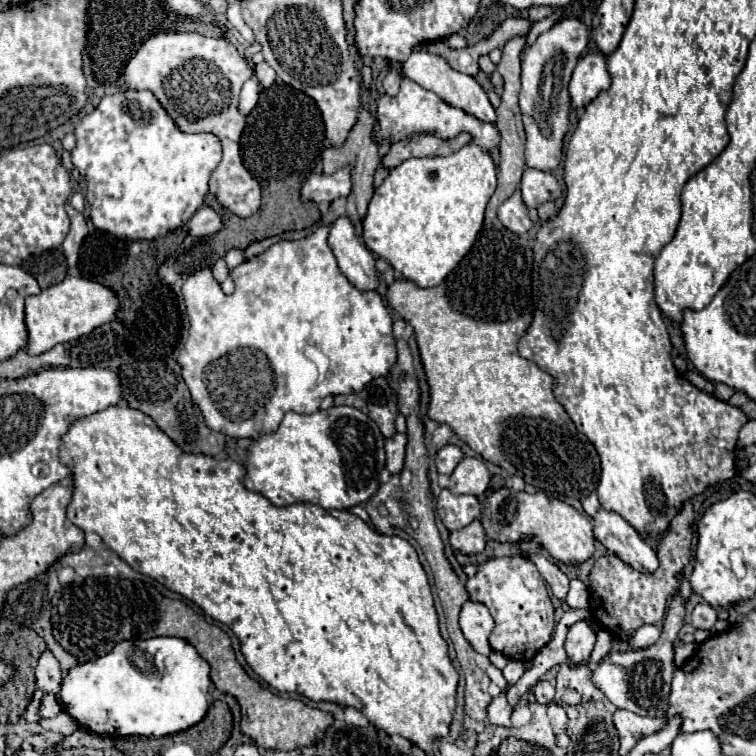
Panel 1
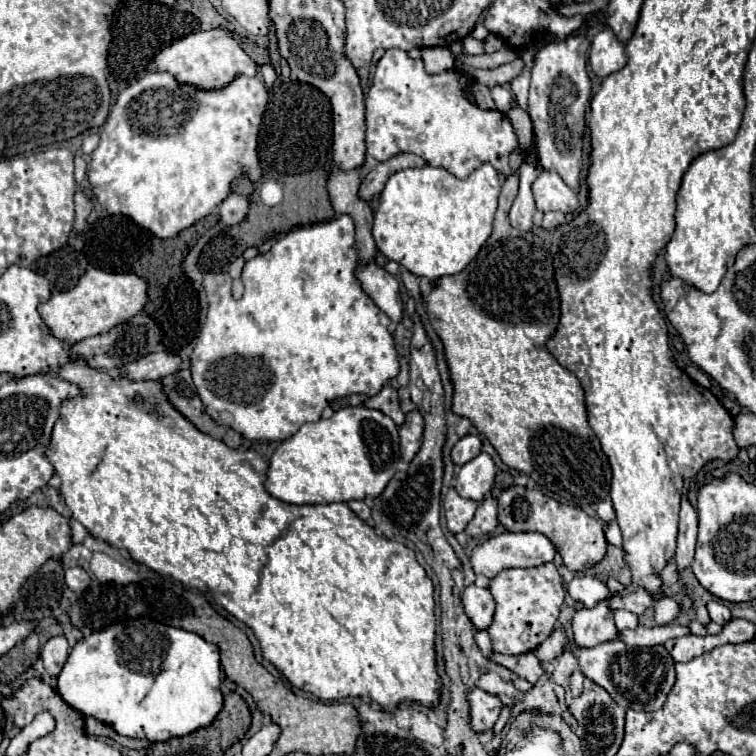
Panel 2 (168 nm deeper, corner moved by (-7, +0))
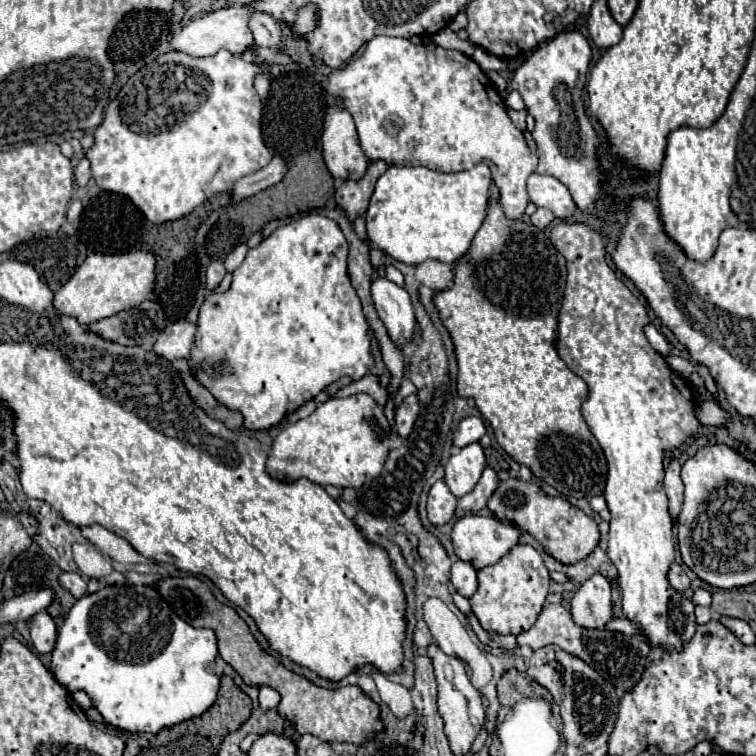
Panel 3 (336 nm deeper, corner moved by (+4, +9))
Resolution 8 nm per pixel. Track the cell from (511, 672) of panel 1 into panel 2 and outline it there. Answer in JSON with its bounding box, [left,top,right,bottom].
[467,687,503,733]

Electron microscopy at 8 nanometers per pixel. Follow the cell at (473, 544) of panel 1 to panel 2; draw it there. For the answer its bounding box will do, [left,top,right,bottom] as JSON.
[465,497,497,537]

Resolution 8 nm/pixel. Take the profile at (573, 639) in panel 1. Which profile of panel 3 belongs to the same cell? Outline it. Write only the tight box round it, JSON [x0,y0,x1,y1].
[570,574,612,628]

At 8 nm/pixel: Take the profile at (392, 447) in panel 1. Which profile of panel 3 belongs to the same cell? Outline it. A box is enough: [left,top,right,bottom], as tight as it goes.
[394,396,418,438]

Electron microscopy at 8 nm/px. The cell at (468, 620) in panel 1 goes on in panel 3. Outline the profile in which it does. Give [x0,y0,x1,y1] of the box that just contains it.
[450,562,478,598]

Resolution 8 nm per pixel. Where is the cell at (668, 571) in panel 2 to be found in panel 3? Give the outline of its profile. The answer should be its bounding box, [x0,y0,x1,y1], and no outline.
[666,562,690,592]

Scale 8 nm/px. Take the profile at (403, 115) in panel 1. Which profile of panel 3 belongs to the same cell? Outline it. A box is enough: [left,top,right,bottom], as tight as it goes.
[328,36,538,220]

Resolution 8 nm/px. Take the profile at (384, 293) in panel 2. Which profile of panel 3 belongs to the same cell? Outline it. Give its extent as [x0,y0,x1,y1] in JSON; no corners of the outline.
[370,278,416,346]

